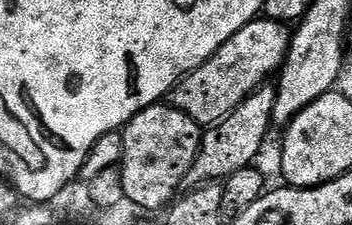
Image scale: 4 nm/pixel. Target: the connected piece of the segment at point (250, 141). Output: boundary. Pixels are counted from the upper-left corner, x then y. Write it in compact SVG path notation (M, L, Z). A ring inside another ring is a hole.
M264 85L251 94L233 113L229 113L220 123L208 126L199 142L199 152L189 169L185 180L188 188L194 189L205 183L224 181L237 169L245 169L256 162L259 150L267 139L267 130L272 130L275 118L276 88Z

